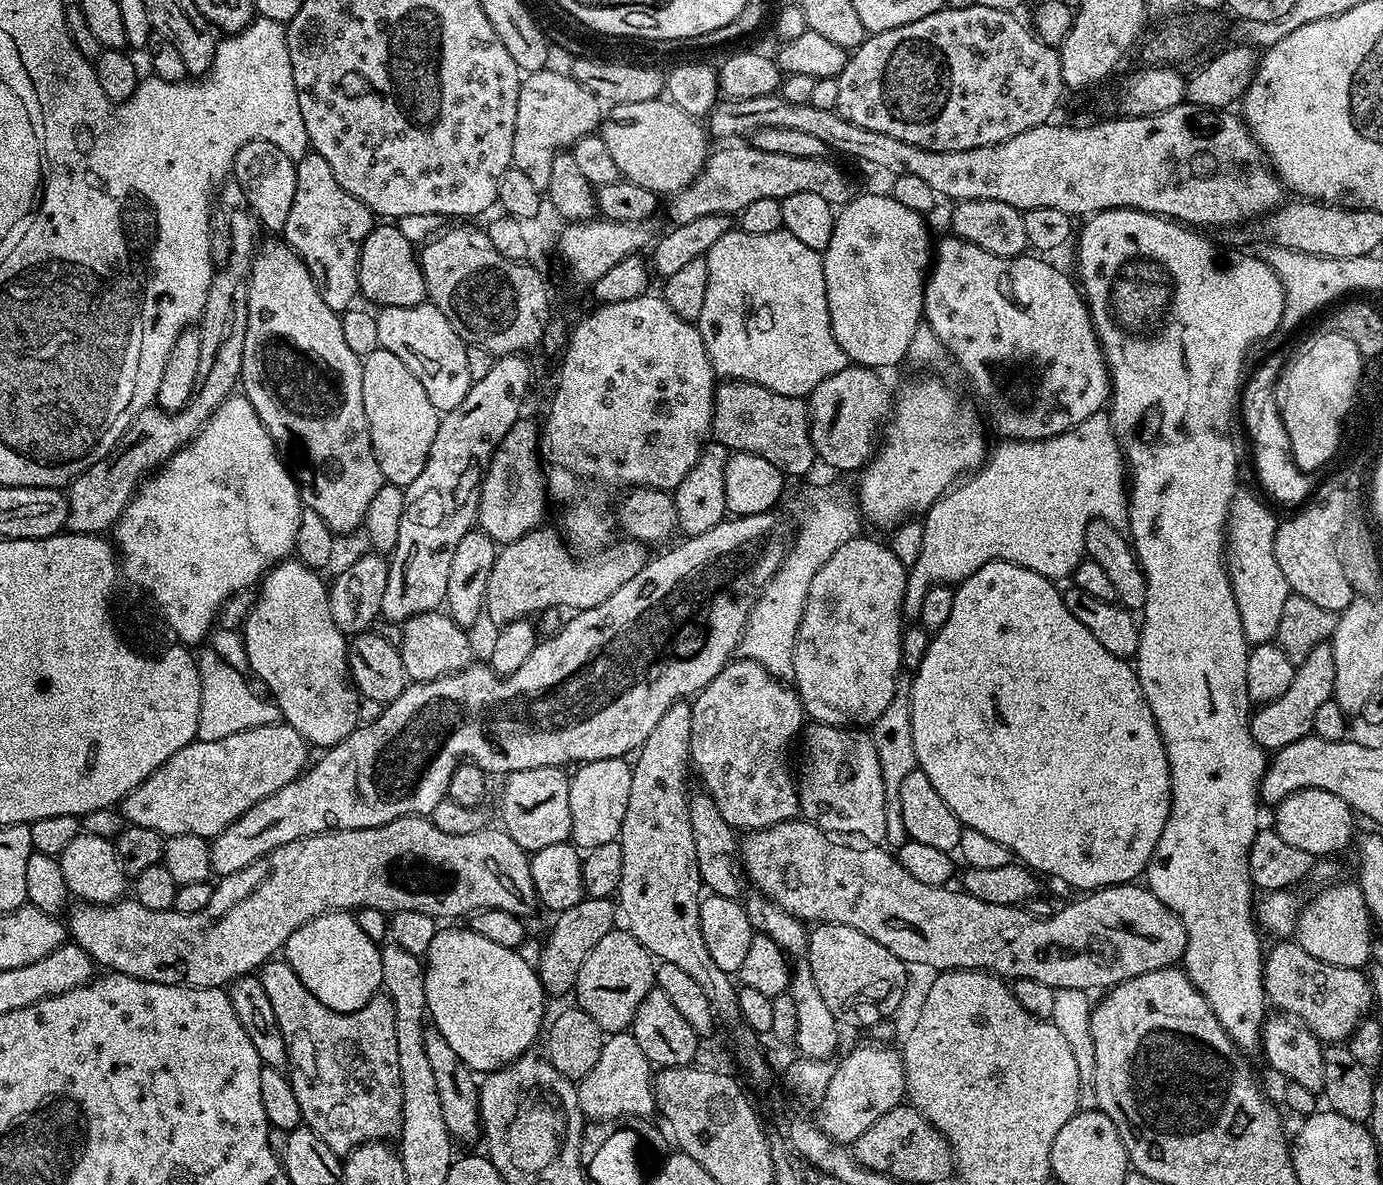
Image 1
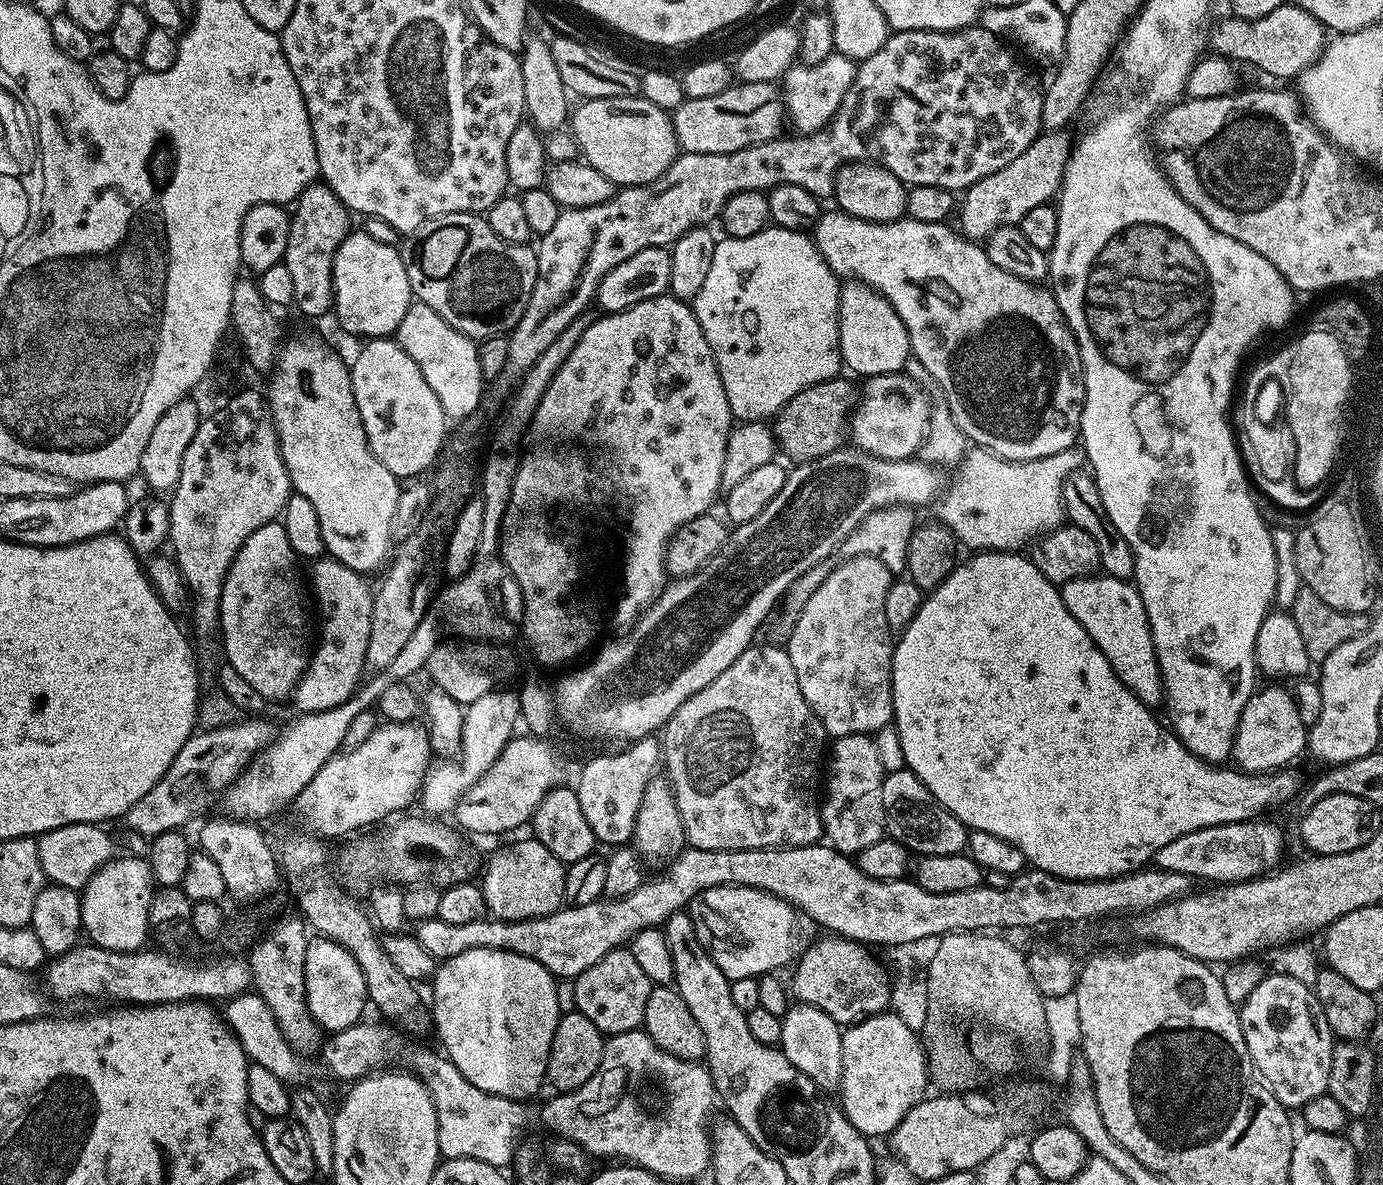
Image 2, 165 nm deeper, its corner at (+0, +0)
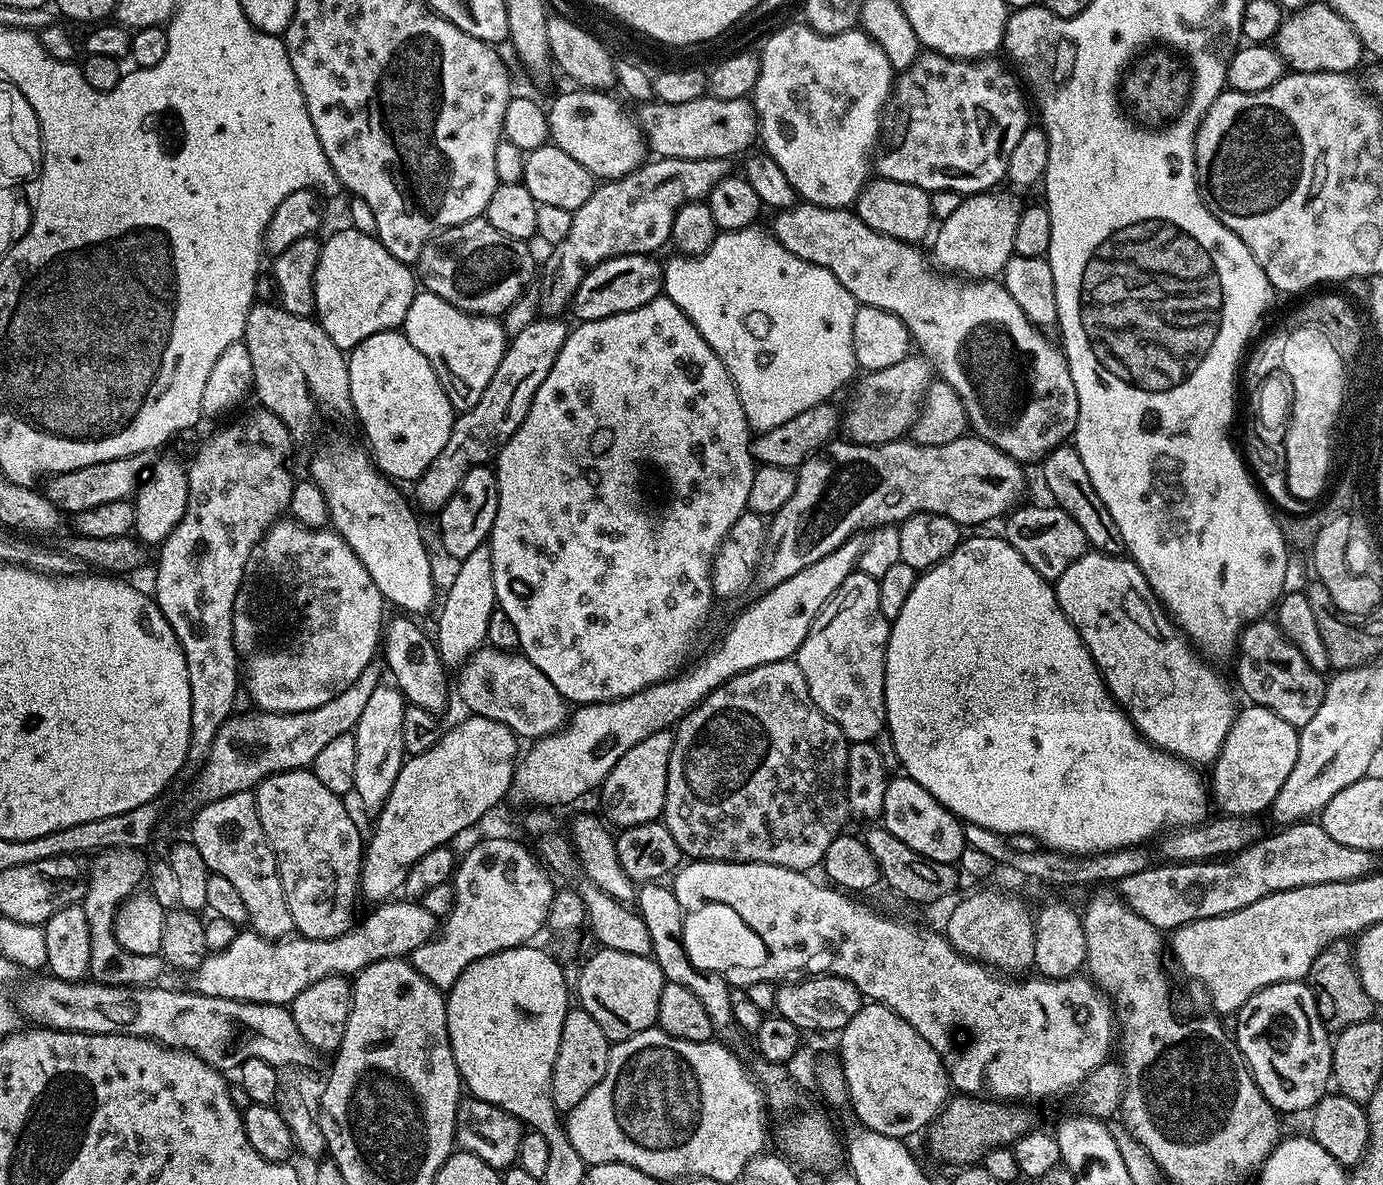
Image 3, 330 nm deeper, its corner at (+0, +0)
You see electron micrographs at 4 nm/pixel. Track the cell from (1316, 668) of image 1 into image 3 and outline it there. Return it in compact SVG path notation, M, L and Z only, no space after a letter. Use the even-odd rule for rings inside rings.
M1249 703L1239 709L1226 742L1216 761L1211 765L1210 796L1221 808L1224 816L1256 818L1259 812L1267 813L1278 790L1286 782L1294 762L1298 762L1300 733L1286 718L1278 718L1274 710Z

